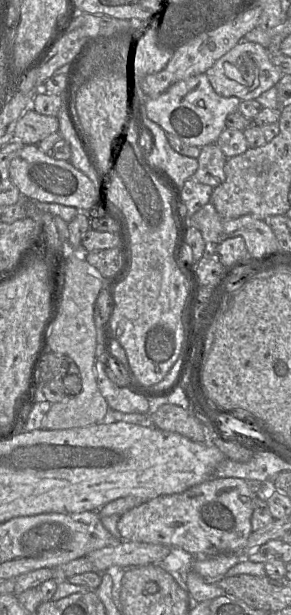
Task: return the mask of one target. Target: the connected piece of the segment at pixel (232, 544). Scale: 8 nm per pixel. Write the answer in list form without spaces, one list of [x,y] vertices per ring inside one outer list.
[[[213,477],[182,493],[161,495],[142,502],[119,516],[117,528],[125,541],[162,544],[171,548],[181,548],[192,554],[195,560],[206,560],[222,554],[244,554],[243,548],[252,533],[251,517],[255,496],[256,489],[246,480],[232,477]]]

